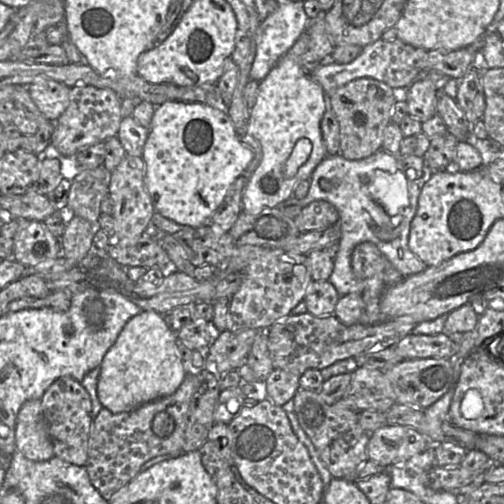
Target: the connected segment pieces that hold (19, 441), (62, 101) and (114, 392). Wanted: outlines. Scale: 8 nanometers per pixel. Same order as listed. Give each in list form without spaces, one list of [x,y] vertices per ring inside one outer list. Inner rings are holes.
[[[41,399],[26,401],[16,419],[16,448],[32,461],[46,461],[54,456],[42,413]]]
[[[40,79],[28,85],[28,92],[44,117],[55,122],[66,109],[70,88],[53,79]]]
[[[141,311],[132,317],[99,366],[97,396],[102,406],[112,413],[128,412],[175,393],[188,372],[176,342],[176,332],[164,315]]]

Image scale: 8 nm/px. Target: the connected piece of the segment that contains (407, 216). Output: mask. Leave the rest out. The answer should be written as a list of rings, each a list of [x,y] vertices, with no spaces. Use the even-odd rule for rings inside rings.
[[[380,149],[367,158],[347,160],[338,153],[327,155],[315,168],[306,197],[297,199],[292,196],[275,208],[282,209],[289,205],[306,207],[313,201],[324,200],[337,209],[341,238],[334,258],[334,269],[328,281],[341,297],[350,293],[361,294],[363,291],[363,284],[356,279],[351,267],[353,250],[363,242],[375,244],[404,277],[421,273],[428,267],[408,246],[410,226],[417,212],[421,188],[420,181],[411,181],[406,177],[397,155]],[[321,179],[331,181],[333,189],[323,191],[319,184]]]

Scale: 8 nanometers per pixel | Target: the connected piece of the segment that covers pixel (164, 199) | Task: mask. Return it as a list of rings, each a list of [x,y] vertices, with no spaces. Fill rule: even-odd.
[[[166,101],[155,108],[148,129],[148,137],[143,148],[142,159],[145,163],[145,187],[156,212],[178,224],[199,227],[208,223],[212,214],[224,200],[230,186],[245,172],[253,158],[253,151],[241,141],[230,116],[226,112],[199,102]]]

